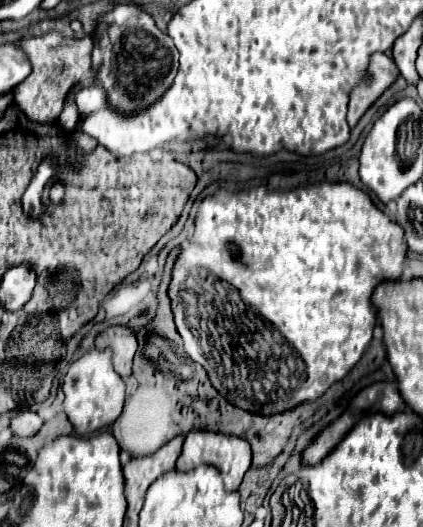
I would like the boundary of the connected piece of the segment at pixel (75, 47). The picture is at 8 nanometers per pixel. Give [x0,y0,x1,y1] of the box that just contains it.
[16,30,95,123]

